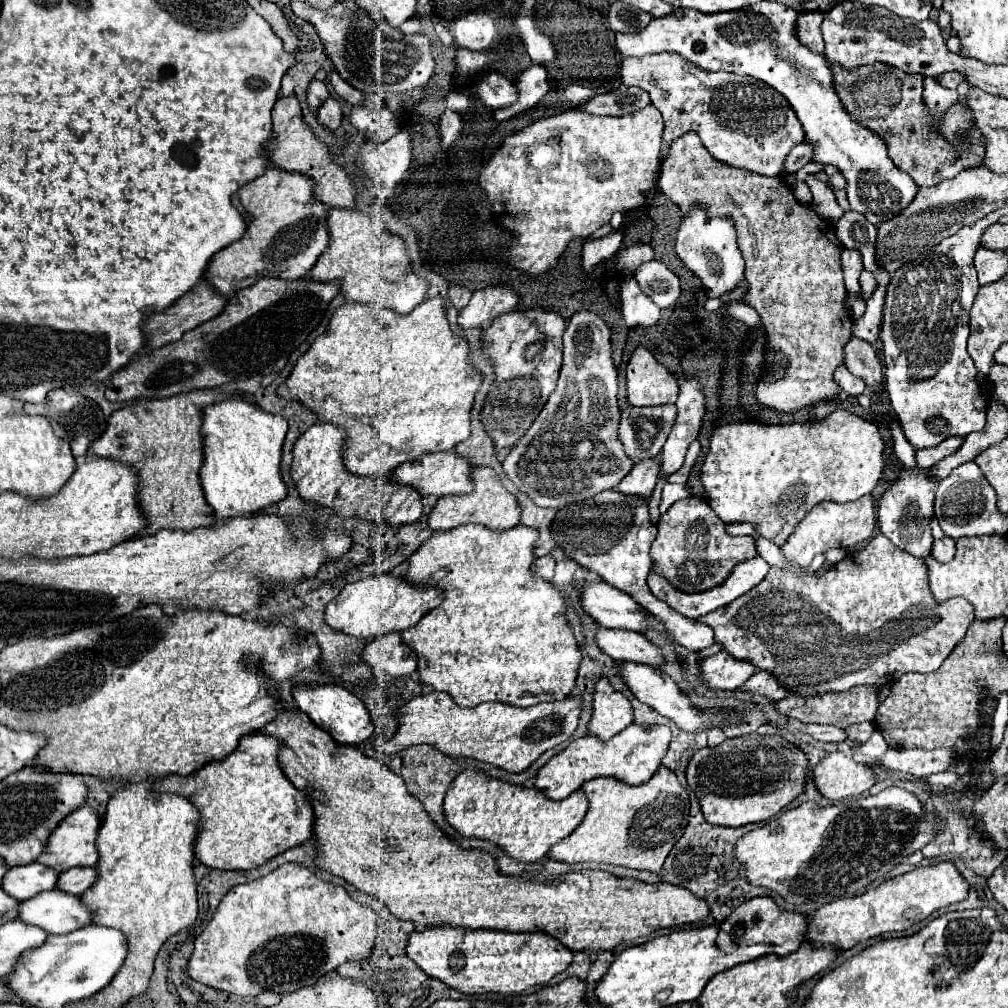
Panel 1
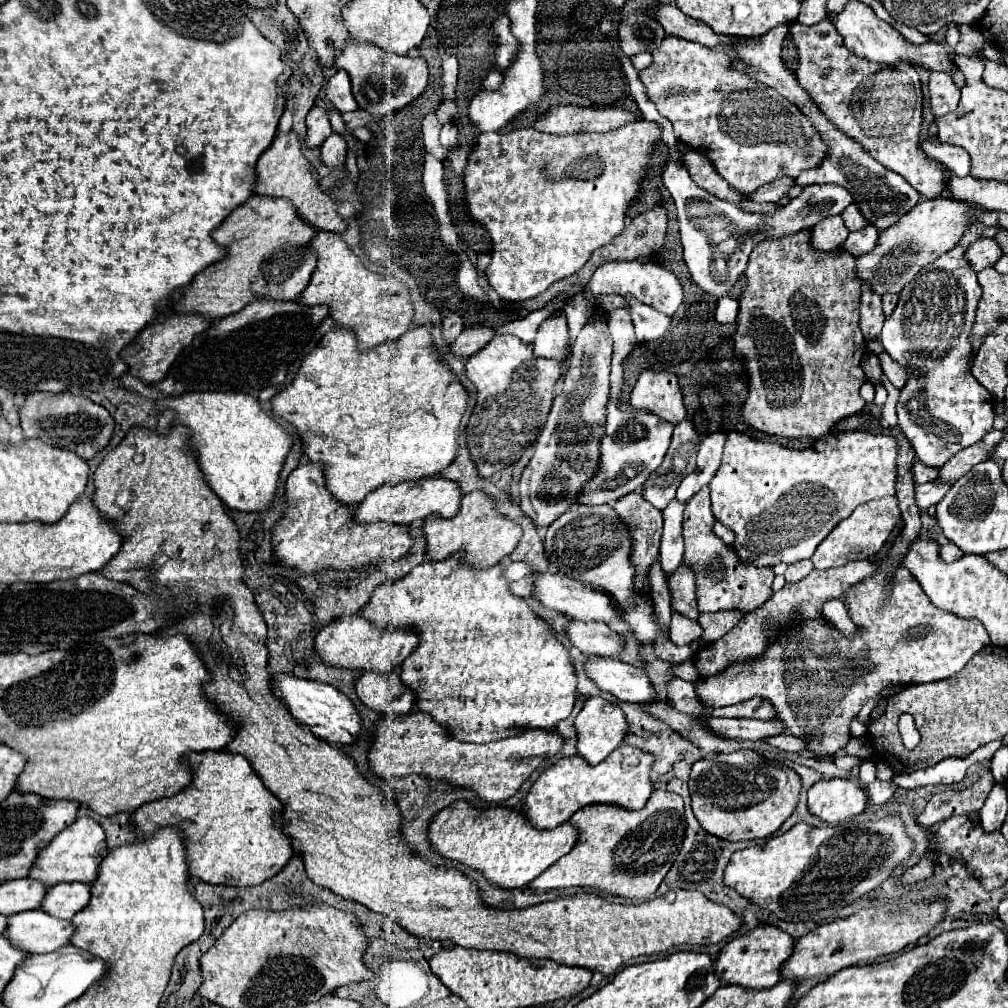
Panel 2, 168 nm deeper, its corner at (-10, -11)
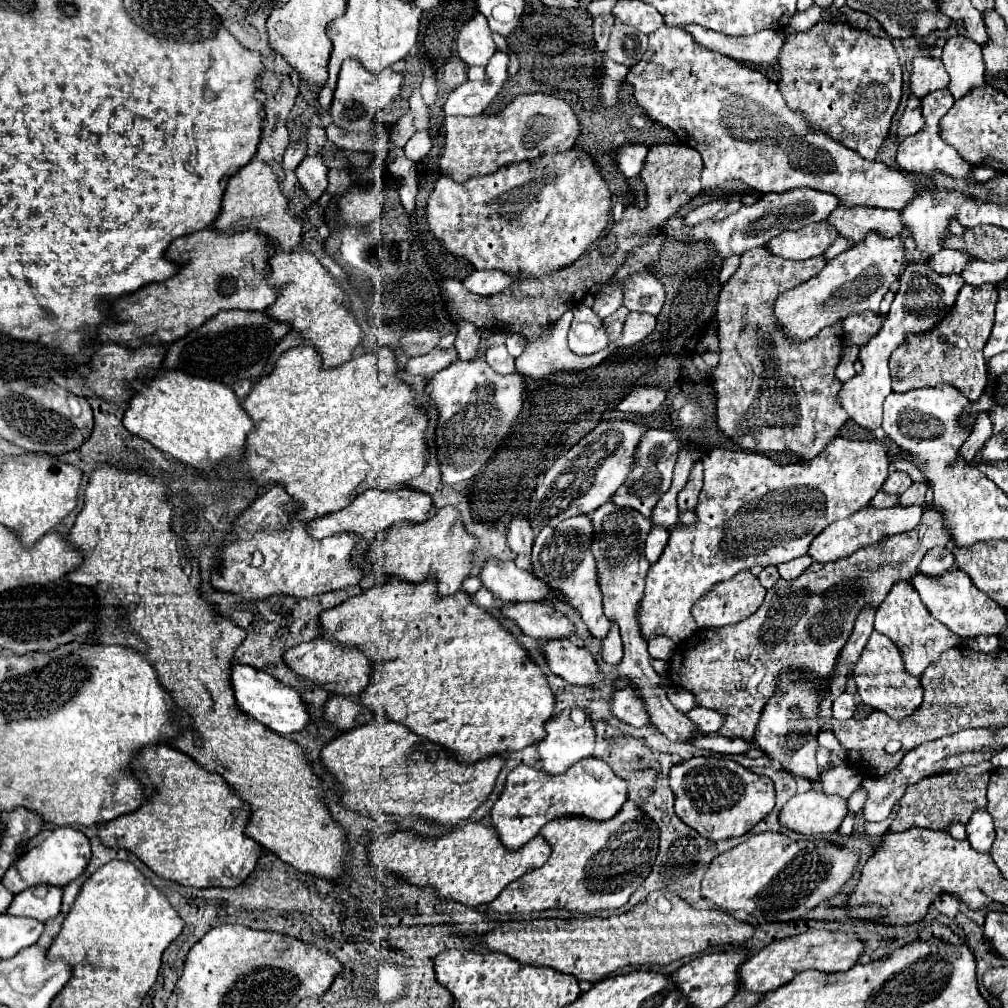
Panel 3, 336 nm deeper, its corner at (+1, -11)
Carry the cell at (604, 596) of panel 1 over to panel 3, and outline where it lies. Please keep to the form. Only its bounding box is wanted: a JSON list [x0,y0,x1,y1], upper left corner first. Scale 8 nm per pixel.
[480,559,548,601]

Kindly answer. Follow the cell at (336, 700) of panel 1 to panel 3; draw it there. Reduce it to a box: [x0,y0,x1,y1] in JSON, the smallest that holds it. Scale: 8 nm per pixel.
[230,663,308,735]

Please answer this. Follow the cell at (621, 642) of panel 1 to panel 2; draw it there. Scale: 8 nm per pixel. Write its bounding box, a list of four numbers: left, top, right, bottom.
[567,621,625,657]

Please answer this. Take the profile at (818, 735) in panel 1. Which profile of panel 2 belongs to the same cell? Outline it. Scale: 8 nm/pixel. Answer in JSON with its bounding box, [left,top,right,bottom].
[767,733,807,751]

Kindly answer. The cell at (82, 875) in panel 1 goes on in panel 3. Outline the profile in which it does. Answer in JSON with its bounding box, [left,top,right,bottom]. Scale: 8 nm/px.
[8,887,62,923]

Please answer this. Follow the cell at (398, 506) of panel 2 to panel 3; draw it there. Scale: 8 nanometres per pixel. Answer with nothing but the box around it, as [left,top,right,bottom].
[308,487,432,539]

